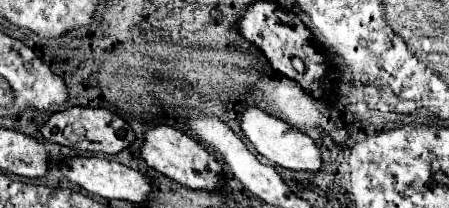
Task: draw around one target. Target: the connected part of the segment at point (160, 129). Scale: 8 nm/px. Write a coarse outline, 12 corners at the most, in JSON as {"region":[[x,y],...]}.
{"region":[[168,124],[144,132],[150,168],[188,188],[216,190],[220,164]]}

